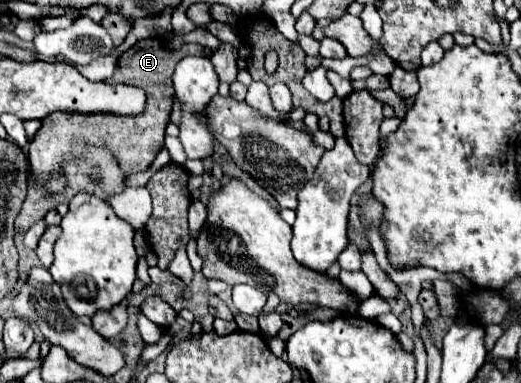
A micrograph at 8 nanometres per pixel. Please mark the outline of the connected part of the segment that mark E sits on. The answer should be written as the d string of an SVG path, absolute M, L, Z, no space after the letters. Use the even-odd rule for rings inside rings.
M157 37L145 39L145 41L137 41L129 51L125 51L119 57L119 65L117 71L111 79L107 79L107 83L125 83L125 85L133 85L133 87L141 87L147 93L147 107L145 113L137 115L137 117L117 117L117 115L89 115L89 117L81 117L77 113L53 113L53 117L45 117L43 127L39 129L39 133L31 139L29 149L27 149L27 157L29 157L29 165L31 165L31 173L35 175L37 183L51 195L61 193L67 185L67 177L65 177L65 167L73 161L79 159L79 155L71 155L71 147L101 147L111 151L117 157L119 169L123 175L133 175L133 173L145 173L149 169L149 165L153 163L157 151L163 147L163 137L165 137L165 127L169 123L169 113L171 113L171 105L173 105L173 71L175 65L187 57L187 55L203 55L203 47L201 45L183 45L179 51L169 51Z

